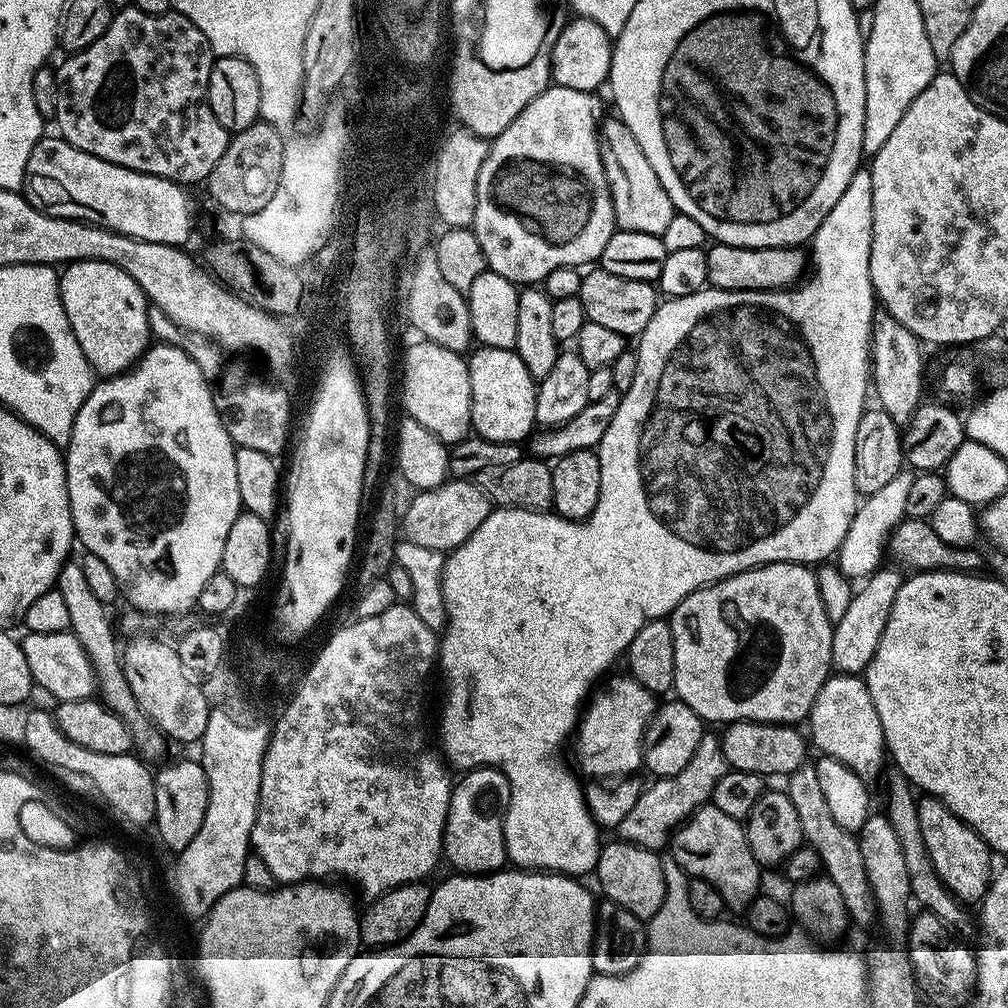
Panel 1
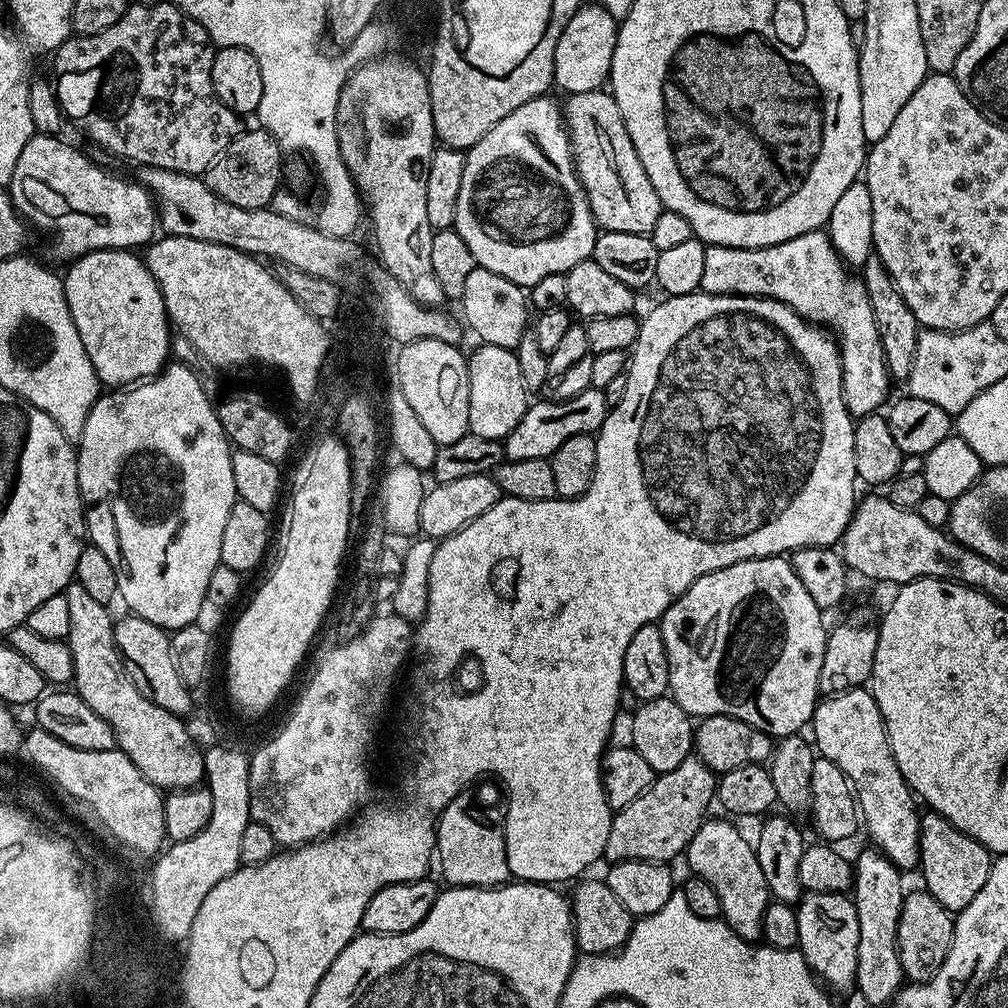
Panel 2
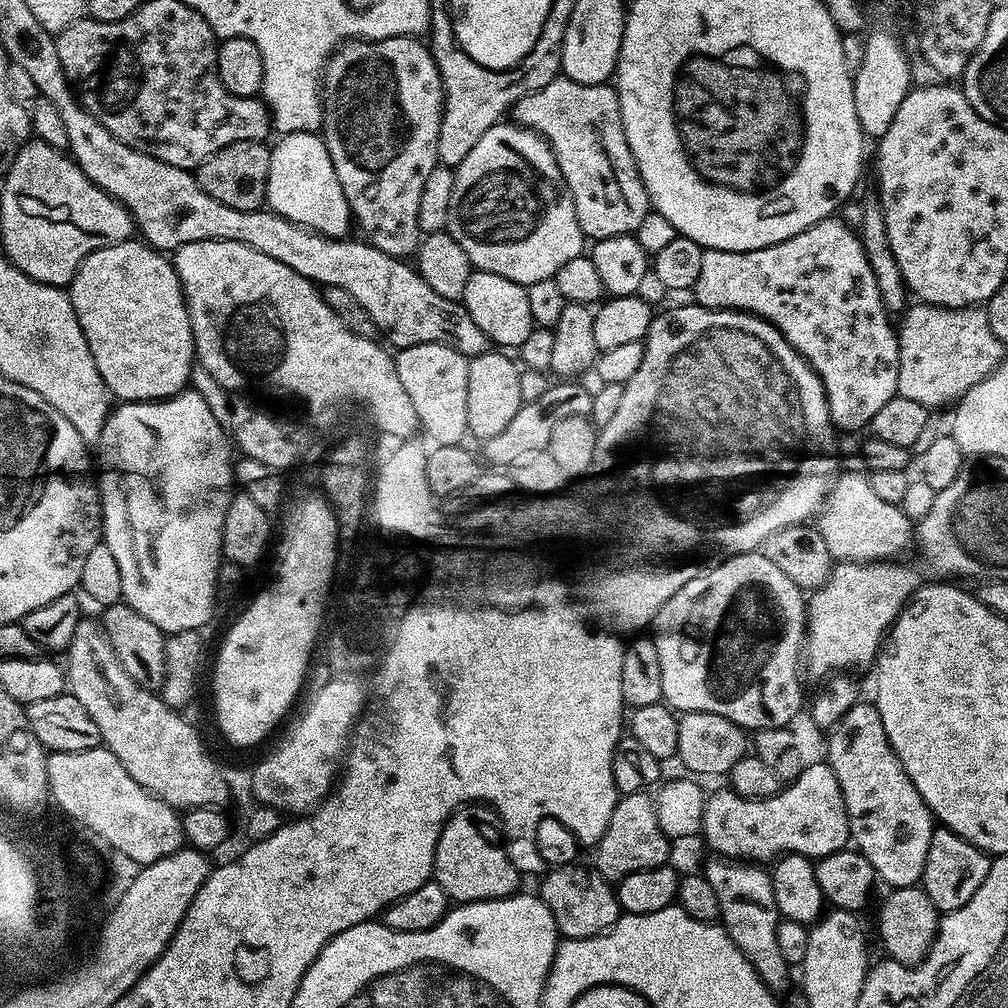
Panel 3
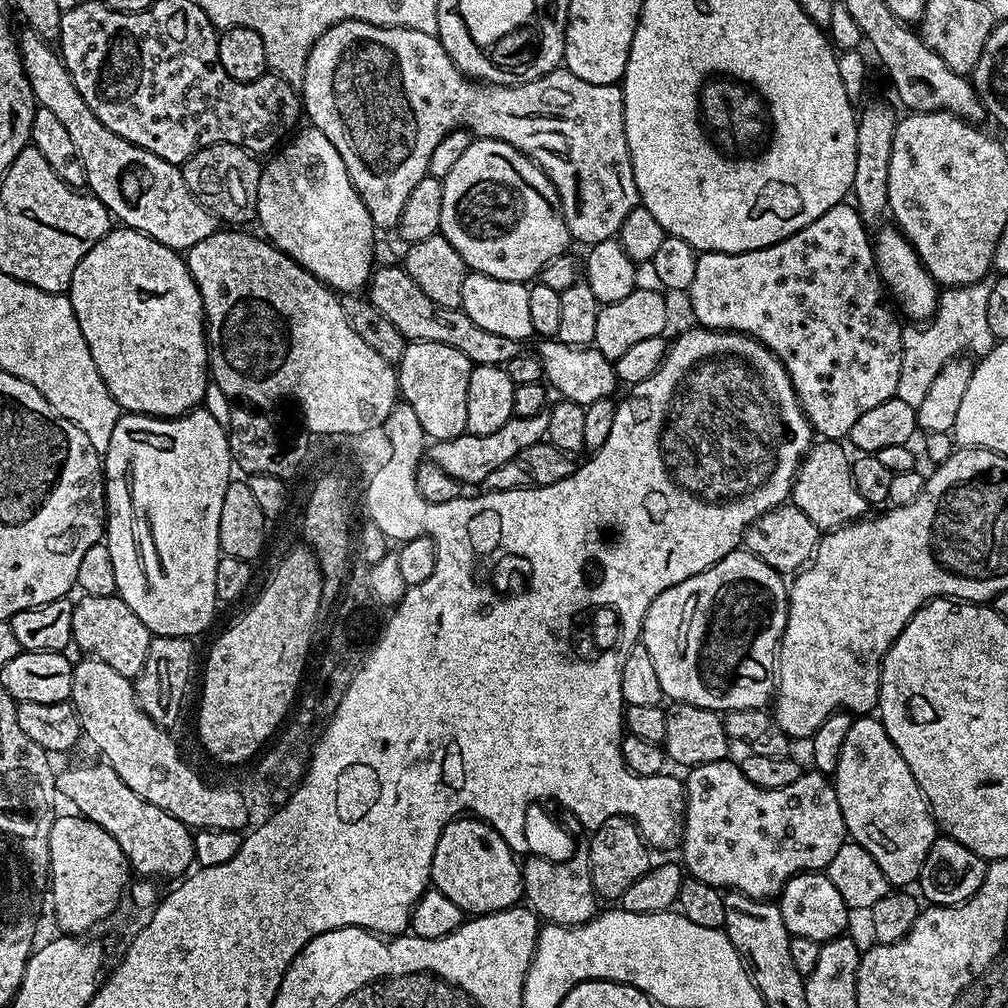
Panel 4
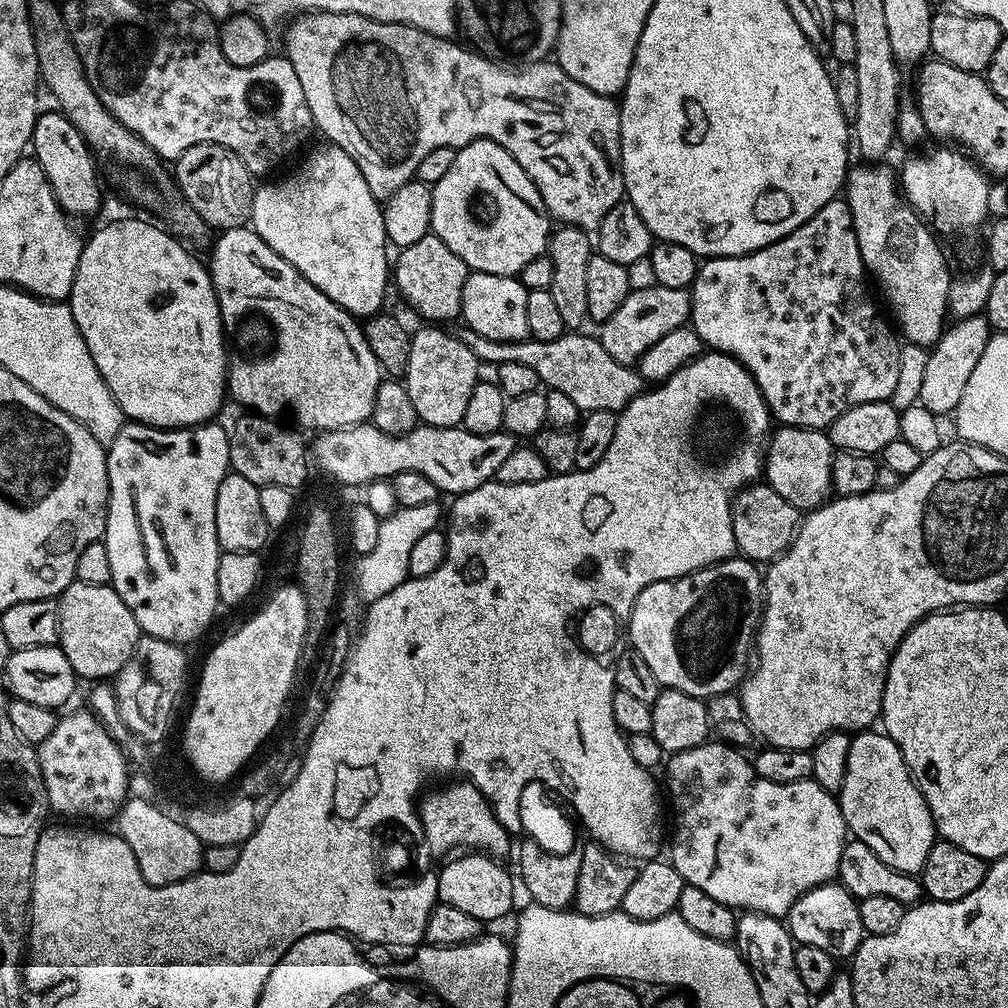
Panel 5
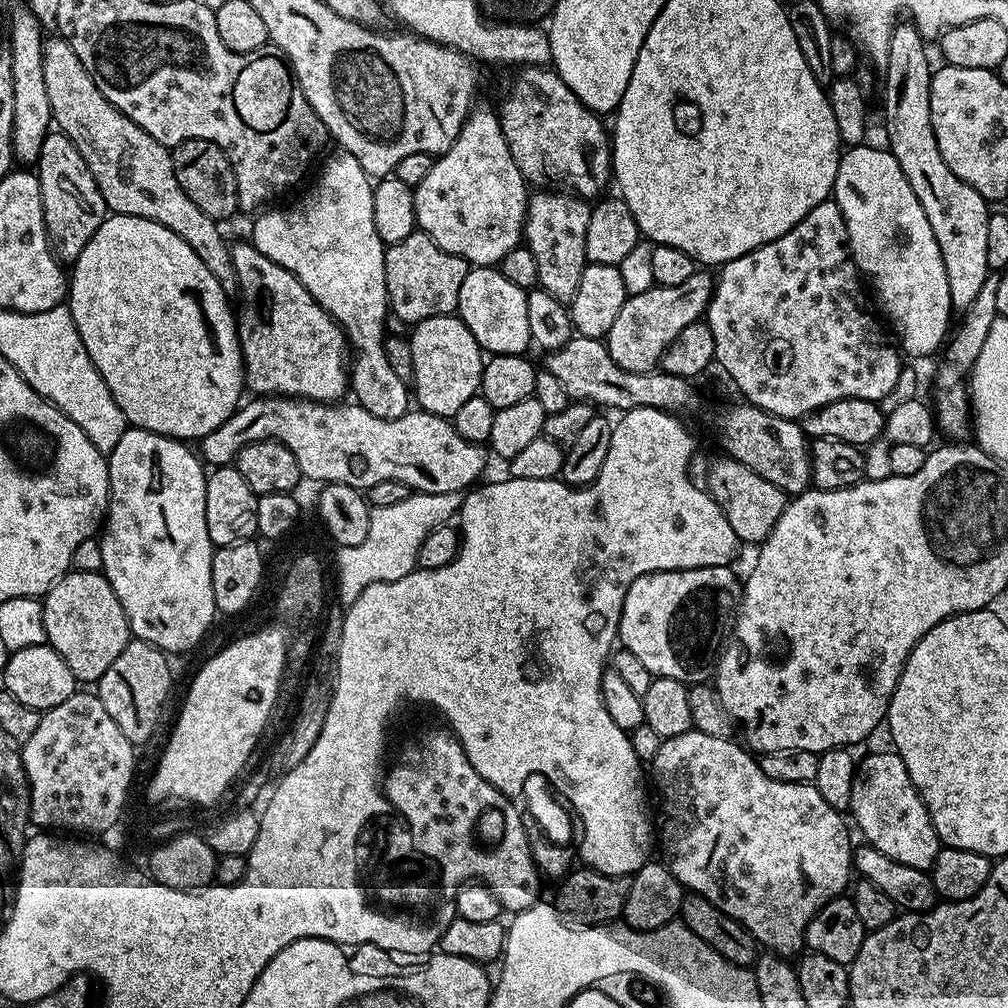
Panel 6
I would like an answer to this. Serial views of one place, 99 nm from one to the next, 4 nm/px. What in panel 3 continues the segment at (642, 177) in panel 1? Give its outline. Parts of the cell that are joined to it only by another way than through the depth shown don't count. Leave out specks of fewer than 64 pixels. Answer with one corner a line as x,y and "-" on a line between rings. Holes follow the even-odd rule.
560,74
546,86
513,104
510,116
519,127
529,128
531,132
543,136
544,141
552,147
554,158
562,170
562,178
574,198
578,226
589,241
634,234
638,226
642,226
642,218
646,218
650,210
648,191
634,162
634,154
626,142
620,113
620,94
611,83
579,84

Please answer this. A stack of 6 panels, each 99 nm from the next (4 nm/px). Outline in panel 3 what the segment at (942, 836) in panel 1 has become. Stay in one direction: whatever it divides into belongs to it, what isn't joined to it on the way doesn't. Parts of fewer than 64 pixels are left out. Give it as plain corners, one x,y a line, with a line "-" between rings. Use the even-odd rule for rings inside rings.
943,826
933,827
930,846
926,850
923,890
941,913
953,912
966,906
966,902
978,894
978,886
986,882
986,874
990,874
991,865
989,853
966,842
966,838
954,834
954,830

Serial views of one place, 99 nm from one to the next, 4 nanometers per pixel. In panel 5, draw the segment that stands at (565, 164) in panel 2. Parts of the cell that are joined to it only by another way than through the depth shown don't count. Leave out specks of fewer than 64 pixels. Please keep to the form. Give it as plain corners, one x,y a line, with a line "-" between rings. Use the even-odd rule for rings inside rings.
475,140
459,149
450,162
450,170
432,185
431,235
442,238
458,258
473,272
516,276
528,262
545,255
554,231
554,220
544,205
544,199
536,183
514,162
514,158
502,146
492,140

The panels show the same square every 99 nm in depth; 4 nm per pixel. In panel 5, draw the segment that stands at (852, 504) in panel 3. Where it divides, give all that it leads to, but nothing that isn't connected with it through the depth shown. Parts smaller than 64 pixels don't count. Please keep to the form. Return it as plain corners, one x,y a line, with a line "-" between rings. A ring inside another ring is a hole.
777,427
771,433
766,449
766,484
799,510
819,508
834,492
833,455
834,449
827,431
819,428

